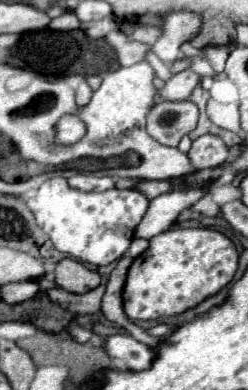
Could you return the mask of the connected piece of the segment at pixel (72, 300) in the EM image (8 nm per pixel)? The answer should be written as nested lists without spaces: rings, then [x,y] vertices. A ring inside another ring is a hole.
[[[98,286],[86,294],[72,294],[72,292],[66,292],[62,288],[52,288],[52,290],[46,290],[48,298],[56,304],[60,304],[62,308],[74,312],[74,314],[94,314],[100,310],[100,300],[102,300],[102,294],[104,294],[104,286]]]

